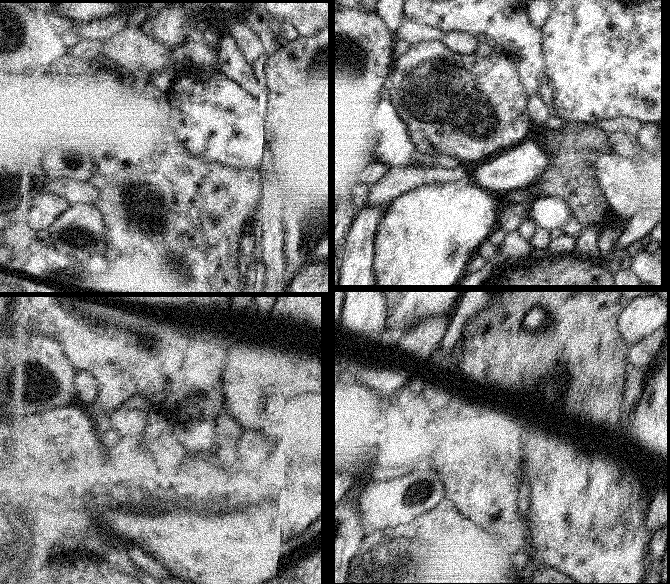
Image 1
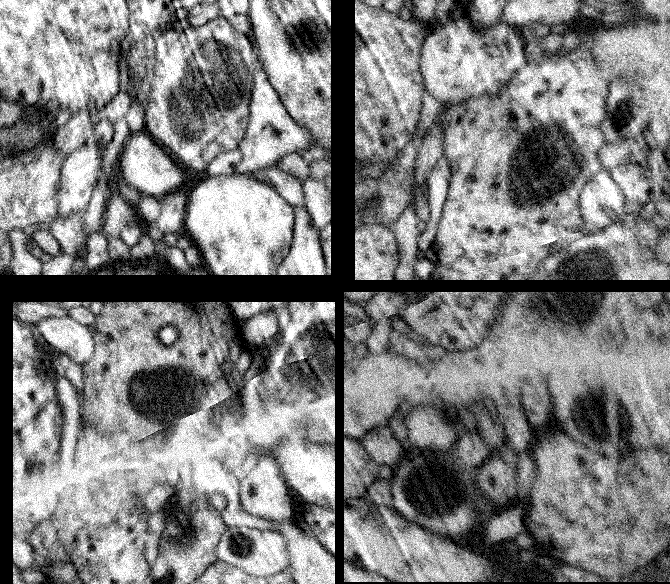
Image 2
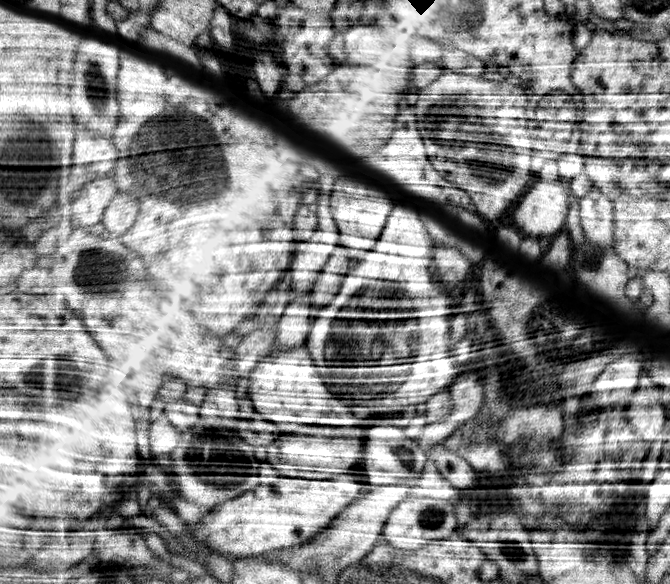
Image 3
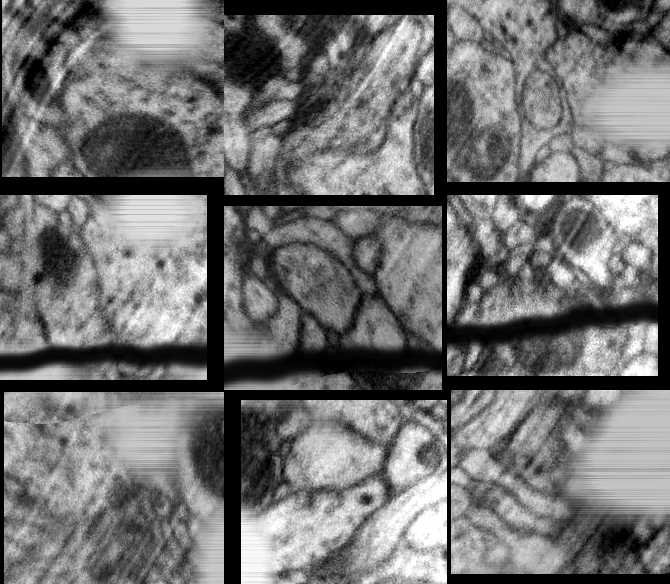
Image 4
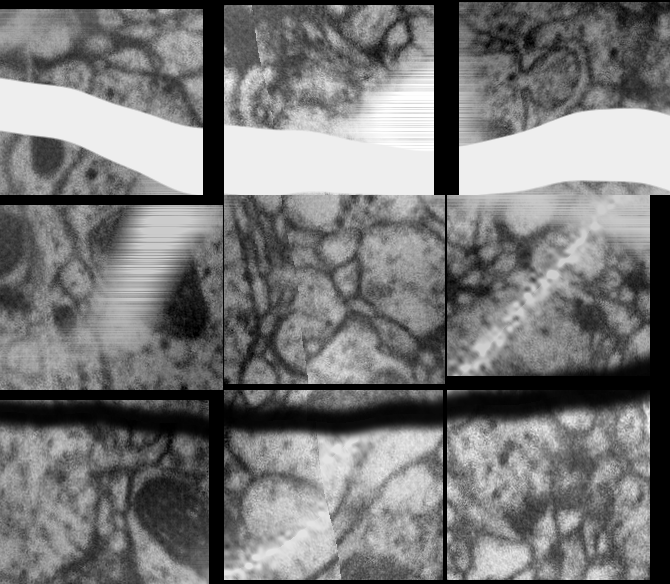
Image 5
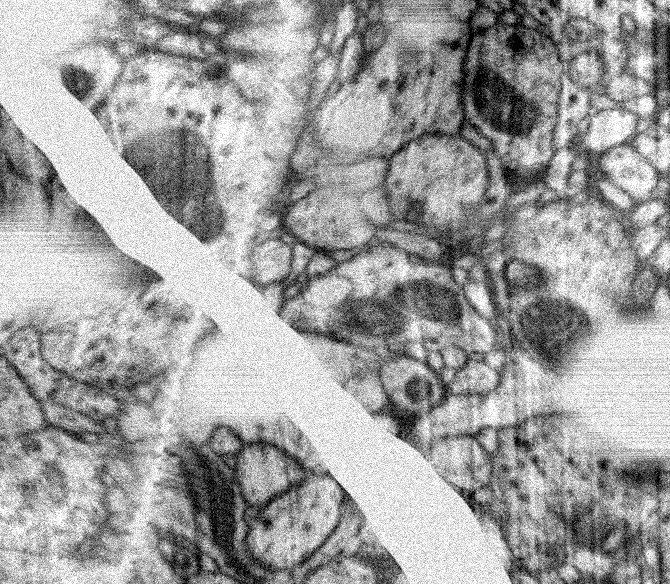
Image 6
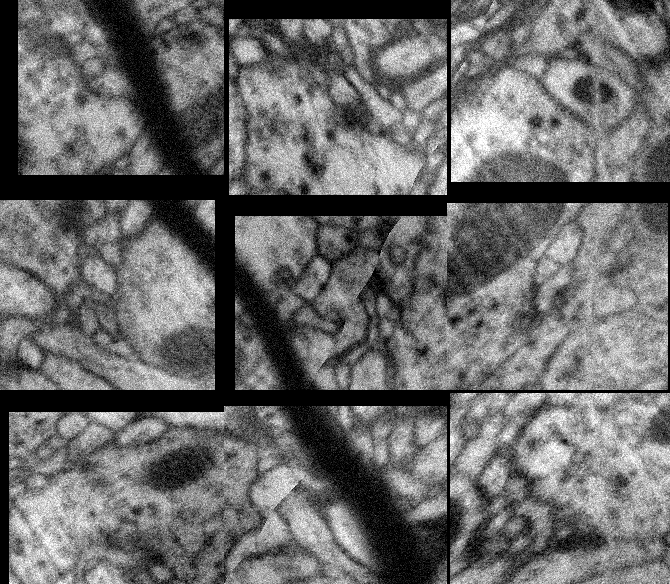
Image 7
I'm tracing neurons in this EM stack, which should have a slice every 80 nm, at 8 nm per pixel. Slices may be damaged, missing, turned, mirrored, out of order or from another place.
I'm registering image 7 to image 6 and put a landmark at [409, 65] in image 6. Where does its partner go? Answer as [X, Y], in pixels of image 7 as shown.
[302, 119]

